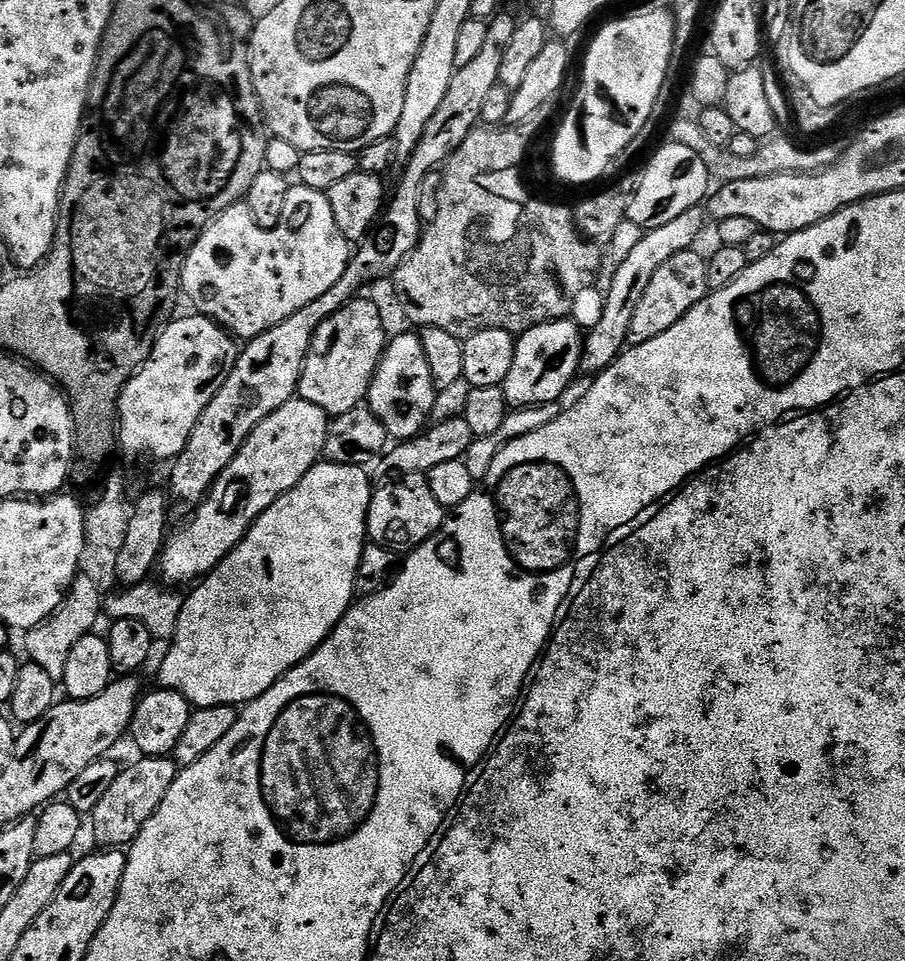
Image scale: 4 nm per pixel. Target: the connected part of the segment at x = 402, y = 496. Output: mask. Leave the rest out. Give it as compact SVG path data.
M410 472L393 480L396 480L393 484L377 487L372 493L367 539L397 554L407 554L422 546L444 525L446 510L430 491L427 475Z

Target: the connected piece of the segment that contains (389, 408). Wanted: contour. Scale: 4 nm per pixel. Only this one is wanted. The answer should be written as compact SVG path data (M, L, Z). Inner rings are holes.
M415 331L404 332L401 336L393 335L368 387L367 407L371 408L382 426L386 426L393 441L403 442L424 431L429 423L428 415L436 404L436 395L438 389L430 378L430 366L426 363L419 335Z

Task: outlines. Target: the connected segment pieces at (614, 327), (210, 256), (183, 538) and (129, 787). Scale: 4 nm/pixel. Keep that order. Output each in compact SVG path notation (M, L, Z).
M697 206L678 214L678 218L666 222L666 226L647 229L642 242L634 246L634 251L621 264L615 265L616 273L608 284L608 297L604 300L604 309L601 310L592 333L589 331L584 338L584 357L580 360L580 366L585 373L587 371L592 372L591 374L605 372L620 357L628 344L630 321L634 318L638 298L646 294L646 286L650 286L654 278L654 270L658 270L662 262L670 262L674 254L689 251L695 245L692 243L704 232L704 220L706 221L705 209Z
M297 183L288 189L286 206L282 206L278 226L260 228L254 214L243 203L230 206L216 217L183 257L180 286L186 300L188 296L199 315L216 321L233 337L247 342L286 322L290 314L298 314L302 306L310 306L314 298L322 298L322 294L326 294L326 290L330 290L330 286L342 278L349 259L350 242L342 230L338 230L338 222L334 222L327 195Z
M299 396L267 416L250 438L246 438L230 466L222 470L200 507L191 513L189 520L192 521L181 532L173 531L167 537L158 561L158 572L169 580L167 583L180 586L176 584L187 580L196 582L216 569L240 545L253 522L278 497L298 486L302 477L323 457L329 423L328 413Z
M146 756L137 759L137 764L125 767L114 778L114 786L98 802L98 806L90 813L92 832L101 849L120 850L131 845L137 834L150 822L152 815L162 806L162 798L166 798L166 790L176 780L178 765L175 759L166 756Z

